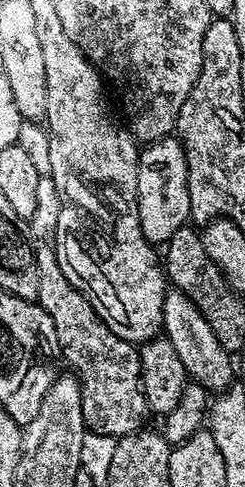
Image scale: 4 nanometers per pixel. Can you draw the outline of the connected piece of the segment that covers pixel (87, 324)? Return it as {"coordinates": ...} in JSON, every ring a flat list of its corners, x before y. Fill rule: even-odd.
{"coordinates":[[39,177,36,183,36,211,32,211,32,215,28,219,28,232,31,238,36,239,33,242,34,254,36,255,36,263,38,264,38,300,37,304,41,305,44,311,48,311,48,315,52,319,52,323,56,327,56,339,58,340,58,348,60,350,61,356,71,365,73,376,78,378,80,387,82,388,82,410,84,411,84,419,87,423,94,421,94,405,119,405,122,409,140,409,140,411,146,409,146,399,142,396,142,391,140,388,140,374,142,372,142,363,140,360,140,353,137,348,133,349,129,345,130,341,127,340,125,336,117,337,112,331,108,331,108,327,98,318,97,311,92,307,92,303,85,295,79,292,78,289,72,287,72,283,68,283,68,279,64,279,64,271,60,271,60,263,56,263,56,251,54,250,54,236,56,235,56,223,60,219,60,195,56,191,56,183,54,178,49,177]]}

